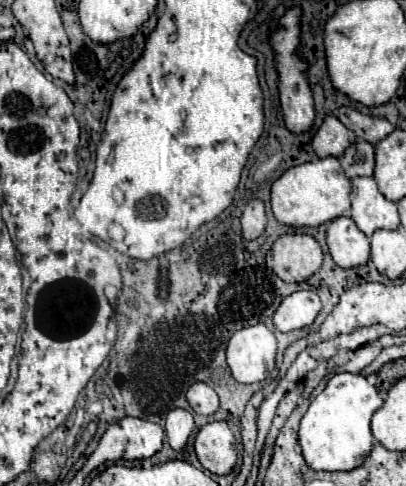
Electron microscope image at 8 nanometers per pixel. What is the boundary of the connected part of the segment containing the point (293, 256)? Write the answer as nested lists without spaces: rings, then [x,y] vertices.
[[[282,235],[268,251],[266,265],[286,283],[302,283],[320,269],[322,249],[312,235]]]

